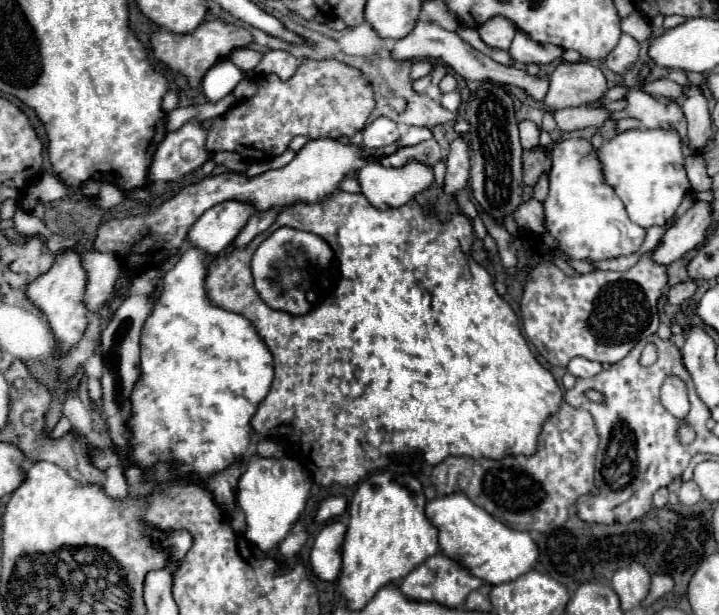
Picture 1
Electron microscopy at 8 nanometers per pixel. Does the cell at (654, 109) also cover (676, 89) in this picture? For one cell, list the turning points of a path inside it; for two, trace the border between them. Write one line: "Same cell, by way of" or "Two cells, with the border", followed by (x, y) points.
Two cells, with the border (643, 89), (644, 92), (657, 98), (680, 102)

